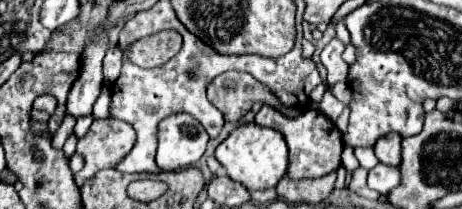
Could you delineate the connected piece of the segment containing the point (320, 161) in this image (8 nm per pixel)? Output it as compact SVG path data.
M262 106L262 110L254 116L254 122L260 126L268 126L278 130L290 150L290 168L288 168L288 176L294 180L300 178L320 178L326 172L334 172L342 160L340 160L340 152L342 152L342 136L340 130L334 126L332 120L328 120L322 112L318 110L306 110L304 114L300 114L298 118L284 118L284 114L276 112L274 108Z

